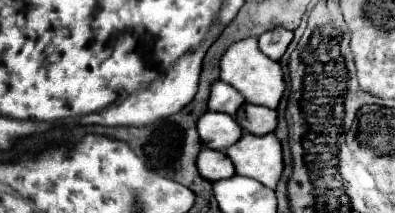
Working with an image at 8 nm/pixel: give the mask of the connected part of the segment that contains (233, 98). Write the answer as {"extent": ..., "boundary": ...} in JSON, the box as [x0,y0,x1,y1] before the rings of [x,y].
{"extent":[208,81,244,117],"boundary":[[[224,81],[212,83],[210,99],[208,99],[210,111],[222,111],[222,113],[228,113],[234,117],[242,103],[244,103],[244,97],[232,85],[226,85]]]}

